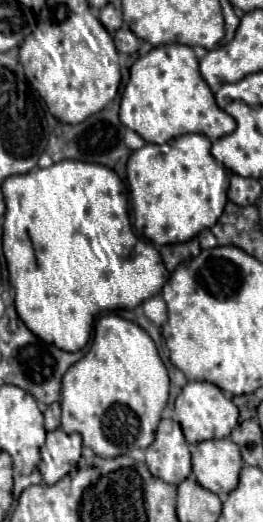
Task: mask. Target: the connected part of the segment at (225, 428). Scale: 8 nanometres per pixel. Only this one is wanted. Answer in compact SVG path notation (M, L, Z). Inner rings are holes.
M188 383L176 399L176 419L188 443L224 439L230 437L232 429L238 425L238 407L212 383Z

